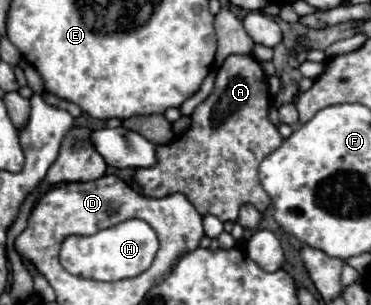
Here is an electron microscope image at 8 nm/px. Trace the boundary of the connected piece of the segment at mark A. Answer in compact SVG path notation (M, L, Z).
M231 54L217 72L215 88L205 102L201 102L191 114L191 128L175 138L171 144L157 148L157 168L139 168L135 172L137 184L143 188L145 196L163 198L175 192L181 192L189 198L189 202L197 208L201 216L217 216L221 222L235 222L239 216L239 208L245 204L253 204L259 212L271 204L271 198L263 190L259 182L257 168L273 150L277 150L283 142L279 130L267 116L269 110L269 86L267 76L261 70L259 62L251 56Z

